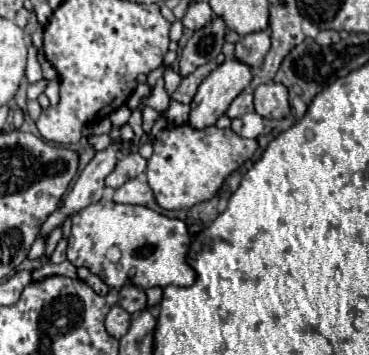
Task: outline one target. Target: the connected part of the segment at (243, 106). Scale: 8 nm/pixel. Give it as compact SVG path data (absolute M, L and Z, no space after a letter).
M242 91L242 93L230 103L226 115L228 115L230 119L234 119L234 117L242 117L242 115L248 113L248 111L252 111L252 93L250 93L250 91Z

